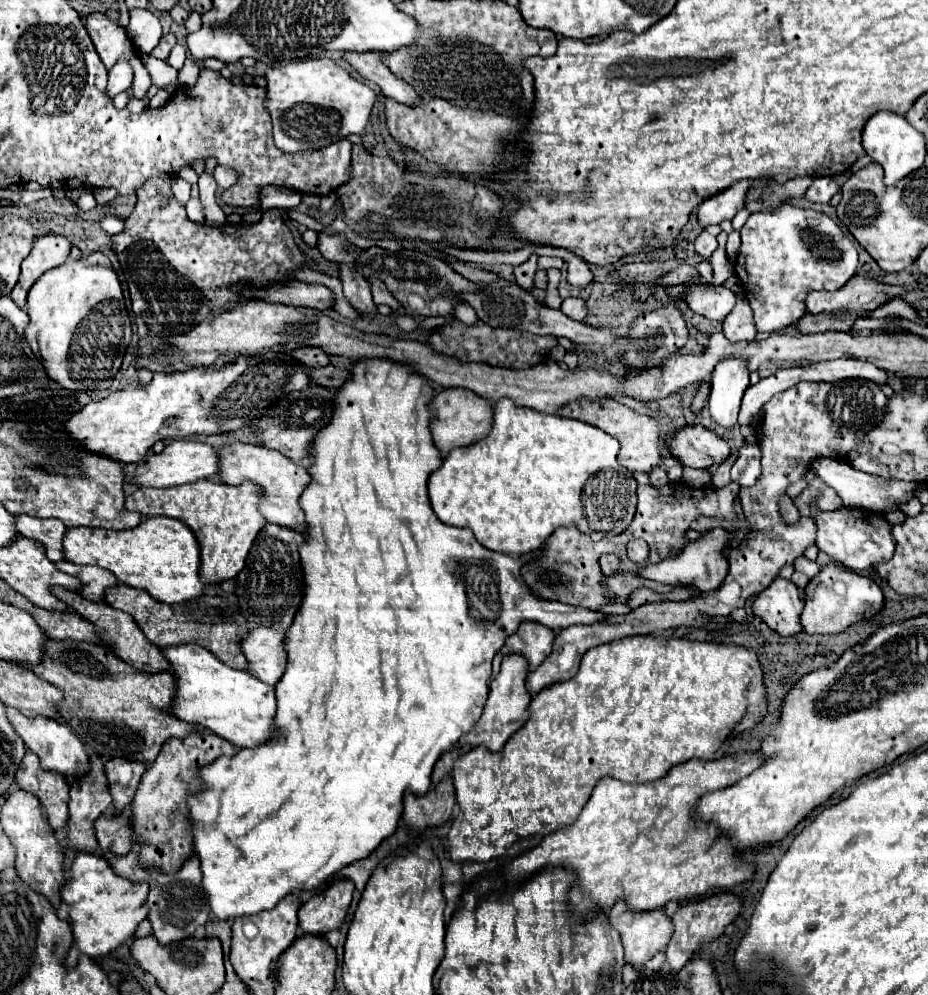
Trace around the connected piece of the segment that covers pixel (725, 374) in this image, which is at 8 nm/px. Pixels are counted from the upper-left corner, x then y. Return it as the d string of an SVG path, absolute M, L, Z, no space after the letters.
M739 358L721 360L713 370L709 410L711 418L723 428L737 424L737 414L741 406L741 396L749 388L747 364Z

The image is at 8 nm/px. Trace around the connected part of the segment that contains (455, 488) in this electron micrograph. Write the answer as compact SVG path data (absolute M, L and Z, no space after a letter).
M503 398L495 404L495 420L487 438L479 444L451 450L441 468L429 478L429 500L441 522L471 528L481 546L511 556L539 550L561 526L577 526L593 540L617 536L631 524L637 506L637 482L617 462L617 452L619 442L595 426L557 414L543 414Z

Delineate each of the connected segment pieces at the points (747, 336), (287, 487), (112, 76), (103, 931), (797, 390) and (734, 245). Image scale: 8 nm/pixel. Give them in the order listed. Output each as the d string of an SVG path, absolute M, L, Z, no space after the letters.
M737 296L735 308L729 312L727 320L723 320L723 334L733 344L735 342L751 344L757 340L753 311L746 297Z
M229 442L219 448L219 472L217 474L219 474L221 482L225 482L229 486L239 486L243 480L253 482L255 486L261 486L259 512L265 516L265 520L271 524L295 528L303 534L307 532L305 514L299 508L299 496L301 496L303 488L311 482L311 476L301 464L285 458L277 450L269 450L269 448L263 448L257 444Z
M121 58L111 70L109 70L109 82L107 82L107 92L111 96L117 96L119 92L129 90L133 84L133 68L129 60Z
M91 852L77 854L73 868L71 868L71 882L63 886L61 896L63 896L63 902L71 908L69 918L71 918L71 928L73 928L73 936L75 936L75 944L73 944L71 952L67 954L67 962L65 962L67 966L75 966L79 954L87 954L91 958L109 954L119 944L123 944L129 936L133 936L137 926L147 918L147 906L143 904L143 900L147 900L147 884L131 882L131 880L115 874L113 866L103 856L97 856Z
M855 378L841 382L799 382L789 390L775 394L763 406L765 418L757 436L763 472L755 486L741 488L739 492L743 512L747 512L753 530L729 552L729 576L741 586L741 596L735 608L743 606L747 598L763 592L777 578L783 566L793 564L795 558L815 542L817 528L813 518L801 518L793 526L785 524L777 506L779 496L785 494L785 488L791 482L805 476L813 458L839 458L839 454L847 454L857 442L861 442L863 436L883 418L885 404L887 396L875 382Z
M731 232L729 234L729 240L727 240L727 258L731 262L737 260L737 252L739 252L739 246L741 246L741 238L739 238L739 232Z

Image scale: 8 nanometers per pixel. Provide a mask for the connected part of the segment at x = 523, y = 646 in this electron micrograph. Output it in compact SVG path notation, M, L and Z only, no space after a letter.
M523 622L517 634L509 636L505 648L509 648L509 652L525 656L529 662L529 670L535 670L551 654L553 640L555 632L547 626L541 626L537 622Z

